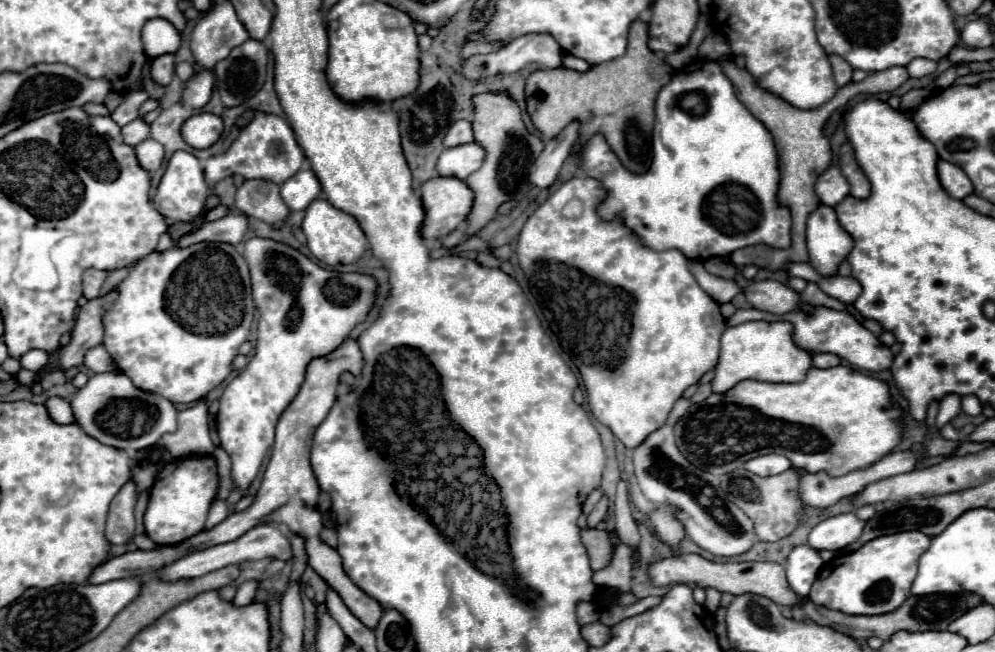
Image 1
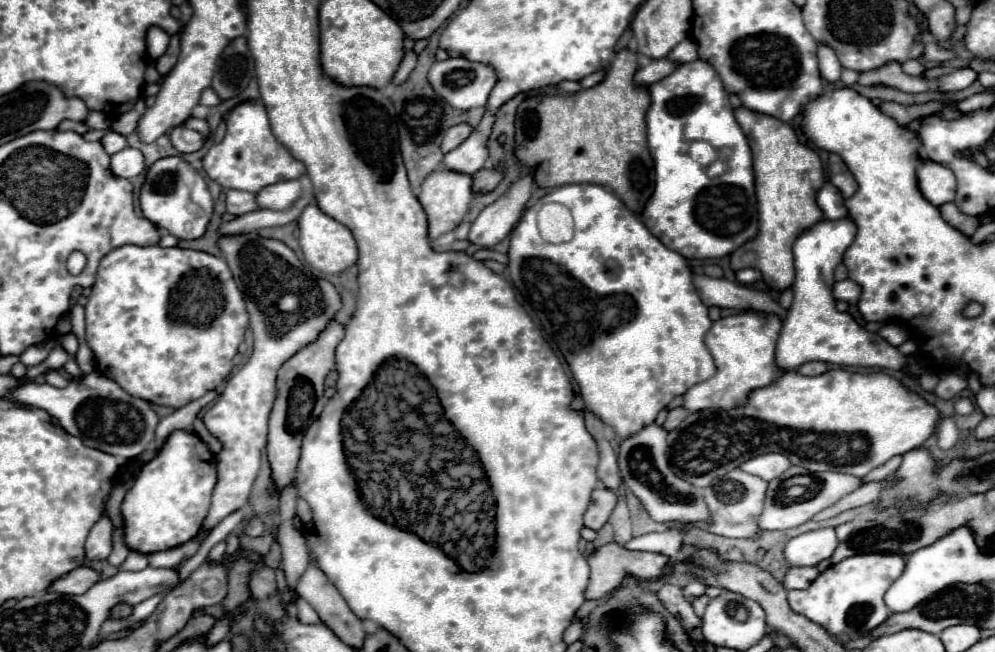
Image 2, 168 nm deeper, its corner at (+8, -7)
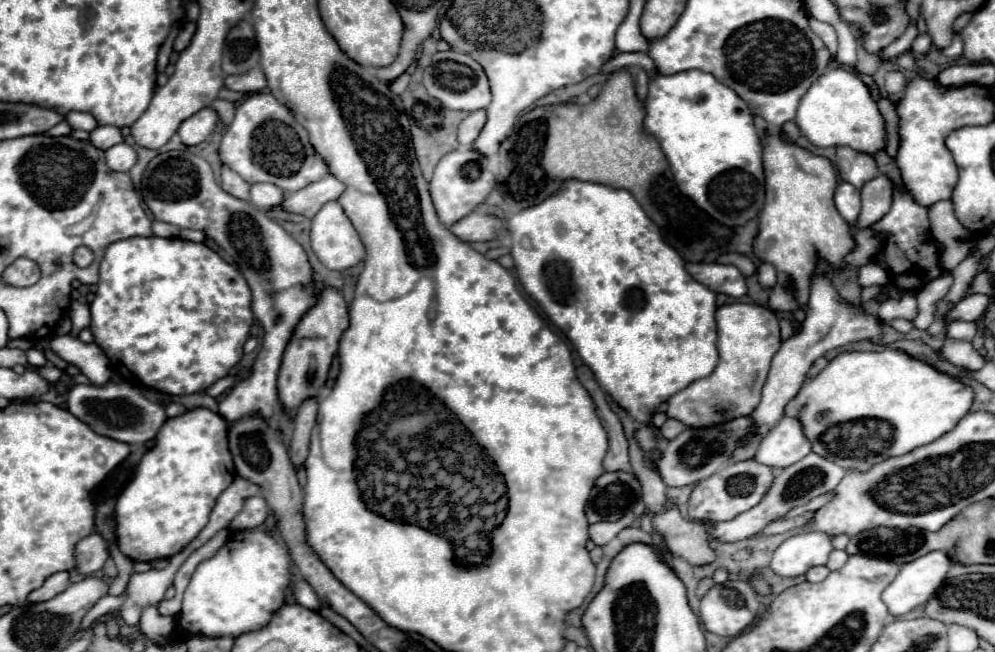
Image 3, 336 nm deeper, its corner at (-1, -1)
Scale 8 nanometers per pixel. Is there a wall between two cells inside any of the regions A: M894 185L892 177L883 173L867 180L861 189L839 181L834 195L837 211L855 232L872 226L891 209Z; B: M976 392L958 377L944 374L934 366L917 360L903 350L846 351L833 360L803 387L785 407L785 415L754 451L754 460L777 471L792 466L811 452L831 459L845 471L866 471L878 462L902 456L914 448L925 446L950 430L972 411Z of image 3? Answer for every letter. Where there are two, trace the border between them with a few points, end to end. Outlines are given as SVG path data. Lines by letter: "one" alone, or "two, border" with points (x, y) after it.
A: two, border (860, 189), (861, 206), (857, 221), (853, 227)
B: two, border (785, 415), (794, 415), (800, 421), (803, 434), (810, 441), (812, 451)

